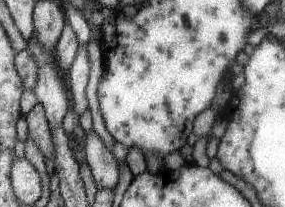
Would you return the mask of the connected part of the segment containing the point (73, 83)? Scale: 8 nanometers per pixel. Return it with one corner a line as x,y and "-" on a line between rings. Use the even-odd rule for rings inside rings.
86,45
76,49
73,63
71,63
67,70
69,91
71,92
71,99
73,100
72,111
77,121
84,111
88,109
85,98
85,83
87,83
89,61
87,61
85,47

